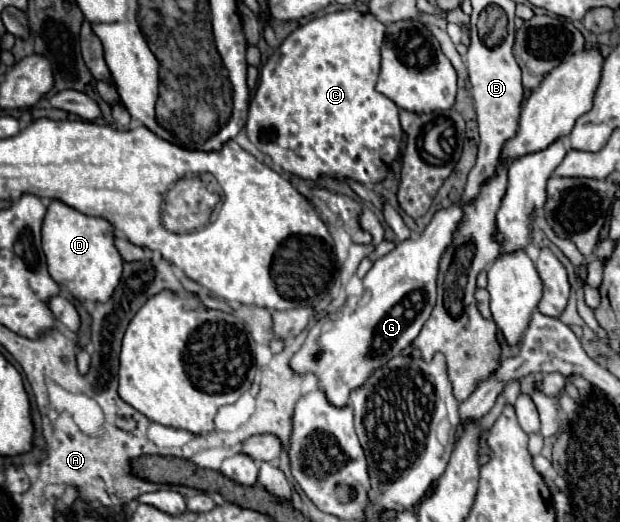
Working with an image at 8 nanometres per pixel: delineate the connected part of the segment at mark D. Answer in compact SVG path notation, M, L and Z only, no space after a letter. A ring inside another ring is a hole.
M51 200L43 220L43 252L51 278L63 292L71 292L81 302L105 302L119 284L123 260L115 248L115 232L109 220L75 212L61 200Z

